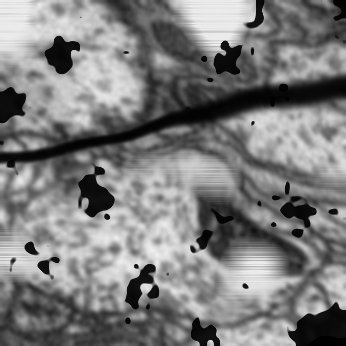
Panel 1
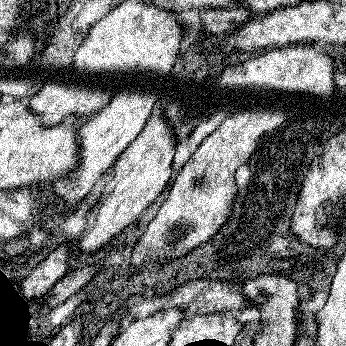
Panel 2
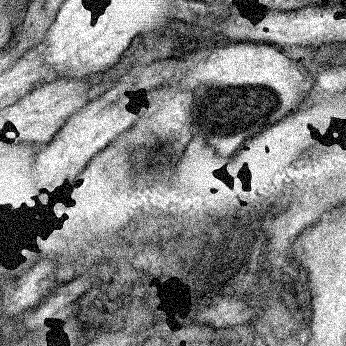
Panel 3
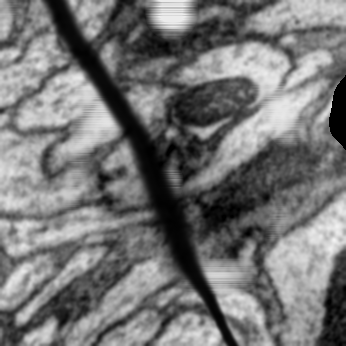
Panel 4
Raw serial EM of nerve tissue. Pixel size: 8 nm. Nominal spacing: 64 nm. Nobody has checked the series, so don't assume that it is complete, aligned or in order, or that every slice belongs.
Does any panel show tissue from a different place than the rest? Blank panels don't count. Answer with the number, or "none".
1

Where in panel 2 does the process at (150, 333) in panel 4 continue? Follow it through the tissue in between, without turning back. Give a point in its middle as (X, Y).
(141, 345)

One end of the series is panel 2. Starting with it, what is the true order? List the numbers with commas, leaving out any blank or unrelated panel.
2, 3, 4

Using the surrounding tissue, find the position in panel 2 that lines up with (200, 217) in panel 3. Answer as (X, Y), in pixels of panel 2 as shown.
(229, 156)

